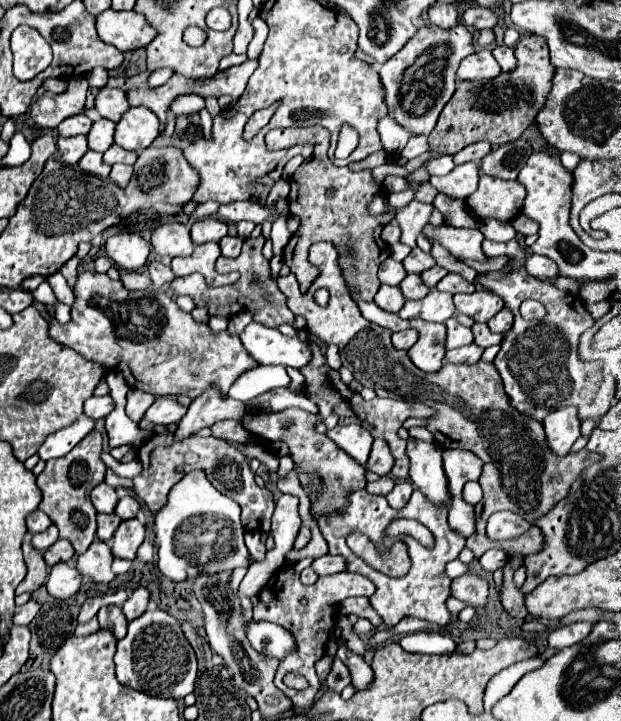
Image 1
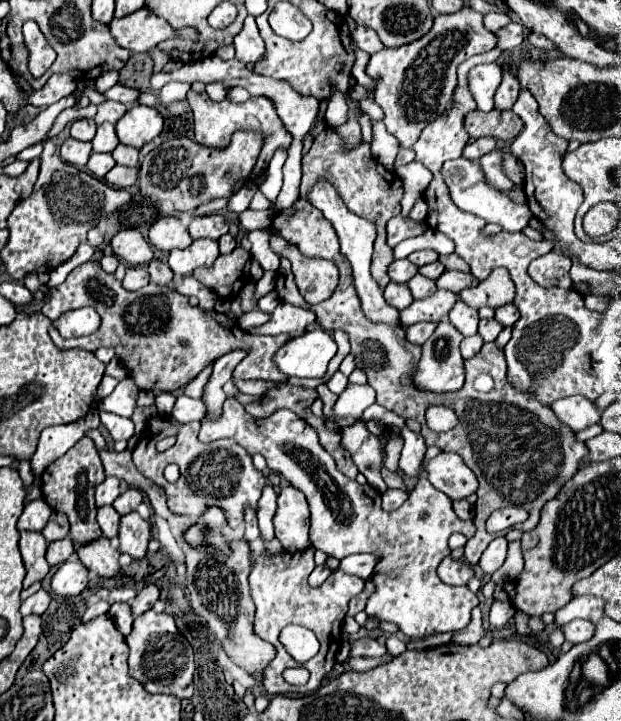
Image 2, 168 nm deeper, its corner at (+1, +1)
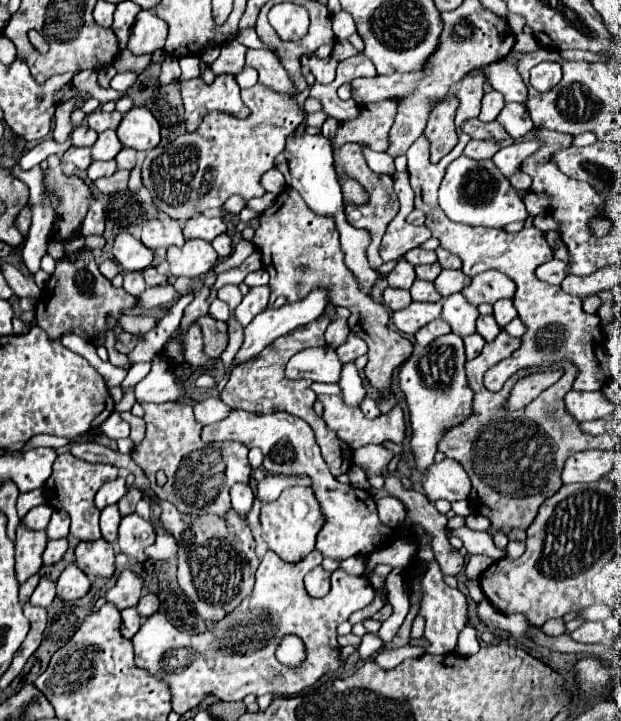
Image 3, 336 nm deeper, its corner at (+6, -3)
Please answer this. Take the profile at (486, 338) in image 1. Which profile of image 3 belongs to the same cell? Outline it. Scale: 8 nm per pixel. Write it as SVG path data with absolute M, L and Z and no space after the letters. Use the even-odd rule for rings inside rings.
M488 315L488 317L478 317L476 327L478 327L478 333L480 333L486 341L494 341L496 335L502 331L502 329L498 327L498 323L494 321L492 315Z

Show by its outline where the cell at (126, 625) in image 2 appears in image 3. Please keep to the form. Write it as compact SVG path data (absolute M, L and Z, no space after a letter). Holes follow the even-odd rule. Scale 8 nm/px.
M122 609L120 611L122 615L122 627L120 627L120 633L122 637L126 639L132 639L140 627L140 615L136 609Z

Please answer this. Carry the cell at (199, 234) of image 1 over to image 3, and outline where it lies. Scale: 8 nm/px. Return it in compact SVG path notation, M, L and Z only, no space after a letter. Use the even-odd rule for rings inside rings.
M196 215L186 221L184 227L184 239L204 239L212 241L214 237L226 233L226 223L222 217L206 217L206 215Z

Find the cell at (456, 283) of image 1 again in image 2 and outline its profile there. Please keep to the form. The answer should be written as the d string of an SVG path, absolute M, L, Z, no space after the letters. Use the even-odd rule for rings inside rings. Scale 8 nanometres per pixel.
M445 271L437 279L439 289L449 289L453 293L459 293L471 285L477 285L477 279L471 273L461 273L461 271Z

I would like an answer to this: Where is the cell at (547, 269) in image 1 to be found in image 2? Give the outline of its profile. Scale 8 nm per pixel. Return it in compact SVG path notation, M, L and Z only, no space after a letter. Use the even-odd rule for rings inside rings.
M551 251L529 265L529 275L543 287L571 287L571 259Z

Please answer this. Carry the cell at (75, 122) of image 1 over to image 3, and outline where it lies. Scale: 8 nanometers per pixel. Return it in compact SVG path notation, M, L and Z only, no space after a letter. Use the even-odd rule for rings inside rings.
M82 123L80 127L76 127L72 131L72 145L76 145L76 147L92 147L96 137L98 137L98 133L90 131L88 123Z

